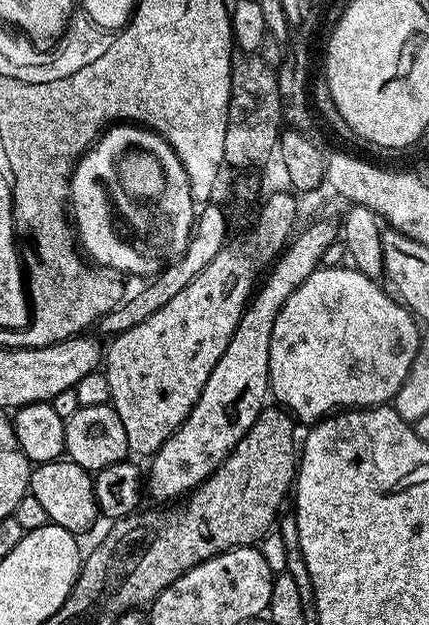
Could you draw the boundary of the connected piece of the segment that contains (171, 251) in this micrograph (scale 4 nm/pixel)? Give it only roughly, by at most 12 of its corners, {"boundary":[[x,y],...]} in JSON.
{"boundary":[[107,127],[68,208],[95,265],[141,278],[182,257],[190,179],[163,136]]}

